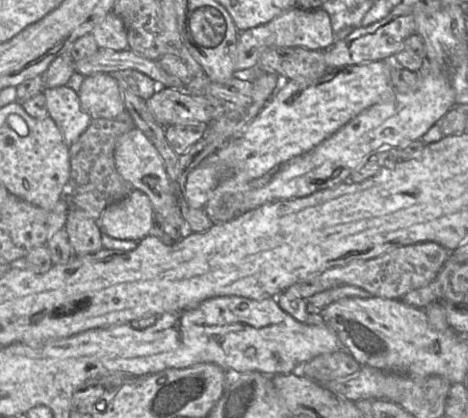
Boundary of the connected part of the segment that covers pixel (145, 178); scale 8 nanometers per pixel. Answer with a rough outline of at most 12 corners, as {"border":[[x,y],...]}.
{"border":[[137,127],[119,137],[118,173],[172,216],[182,237],[181,214],[162,158]]}

